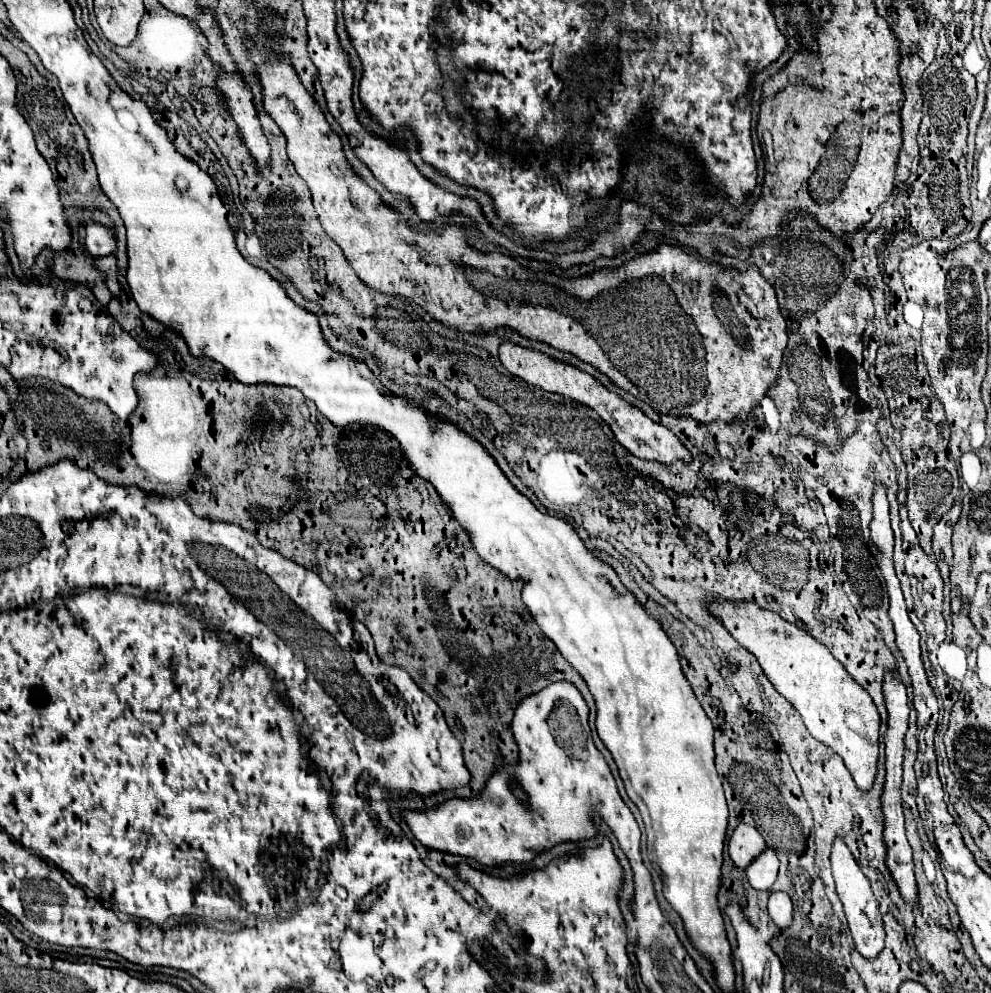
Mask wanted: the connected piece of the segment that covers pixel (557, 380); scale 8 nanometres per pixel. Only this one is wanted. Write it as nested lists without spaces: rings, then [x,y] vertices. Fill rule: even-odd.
[[[503,341],[499,345],[499,361],[503,363],[503,367],[525,379],[527,383],[535,385],[535,387],[541,387],[543,391],[549,391],[549,393],[557,393],[557,395],[563,395],[567,399],[573,399],[581,405],[587,405],[591,409],[595,409],[595,413],[613,429],[617,441],[629,451],[633,453],[635,457],[639,459],[653,459],[653,461],[659,461],[659,463],[673,463],[677,459],[681,461],[691,461],[691,455],[689,451],[681,445],[681,441],[675,437],[675,433],[671,433],[667,427],[651,421],[645,413],[641,413],[641,409],[629,405],[625,399],[617,397],[613,391],[605,389],[601,385],[601,381],[597,381],[595,377],[587,375],[585,371],[577,369],[575,365],[569,365],[569,363],[563,363],[563,361],[557,361],[537,349],[529,349],[529,347],[521,347],[517,343],[511,343],[511,341]]]

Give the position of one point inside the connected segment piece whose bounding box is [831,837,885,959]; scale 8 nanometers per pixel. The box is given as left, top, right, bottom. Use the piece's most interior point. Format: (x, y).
(854, 890)

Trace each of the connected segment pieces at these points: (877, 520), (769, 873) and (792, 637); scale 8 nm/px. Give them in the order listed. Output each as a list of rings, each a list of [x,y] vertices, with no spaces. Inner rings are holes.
[[[879,481],[871,497],[871,503],[873,503],[873,521],[869,529],[873,537],[873,547],[877,549],[877,565],[881,573],[895,573],[893,569],[893,529],[889,521],[887,489]]]
[[[767,849],[745,869],[745,873],[753,889],[767,891],[777,879],[777,869],[779,869],[779,859],[771,849]]]
[[[711,603],[711,613],[723,621],[729,633],[757,657],[773,687],[799,711],[807,731],[837,755],[855,779],[861,793],[869,793],[879,761],[879,713],[865,689],[841,667],[827,647],[797,625],[755,603]]]

